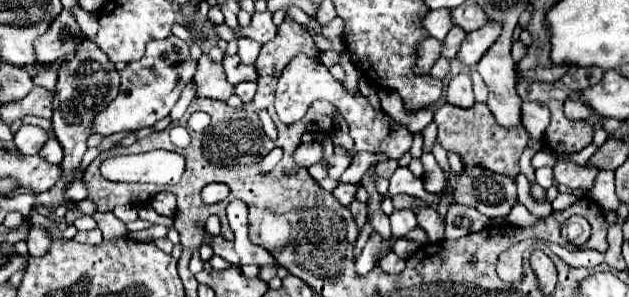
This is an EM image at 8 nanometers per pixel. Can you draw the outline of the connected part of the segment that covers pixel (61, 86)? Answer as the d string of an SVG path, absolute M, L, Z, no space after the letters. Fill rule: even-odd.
M83 39L81 43L77 43L75 47L75 55L67 57L61 67L59 67L59 79L55 85L55 99L53 99L53 133L59 141L59 145L63 147L63 163L61 163L61 179L47 191L35 197L35 201L43 203L51 213L57 205L65 203L67 205L67 213L65 213L65 223L73 225L77 217L83 217L85 213L75 209L75 201L67 201L65 199L65 191L67 187L75 181L75 171L79 169L81 157L87 151L87 123L91 123L91 119L101 111L103 101L111 101L115 99L117 91L119 91L119 73L115 69L115 65L107 59L107 55L89 39Z

